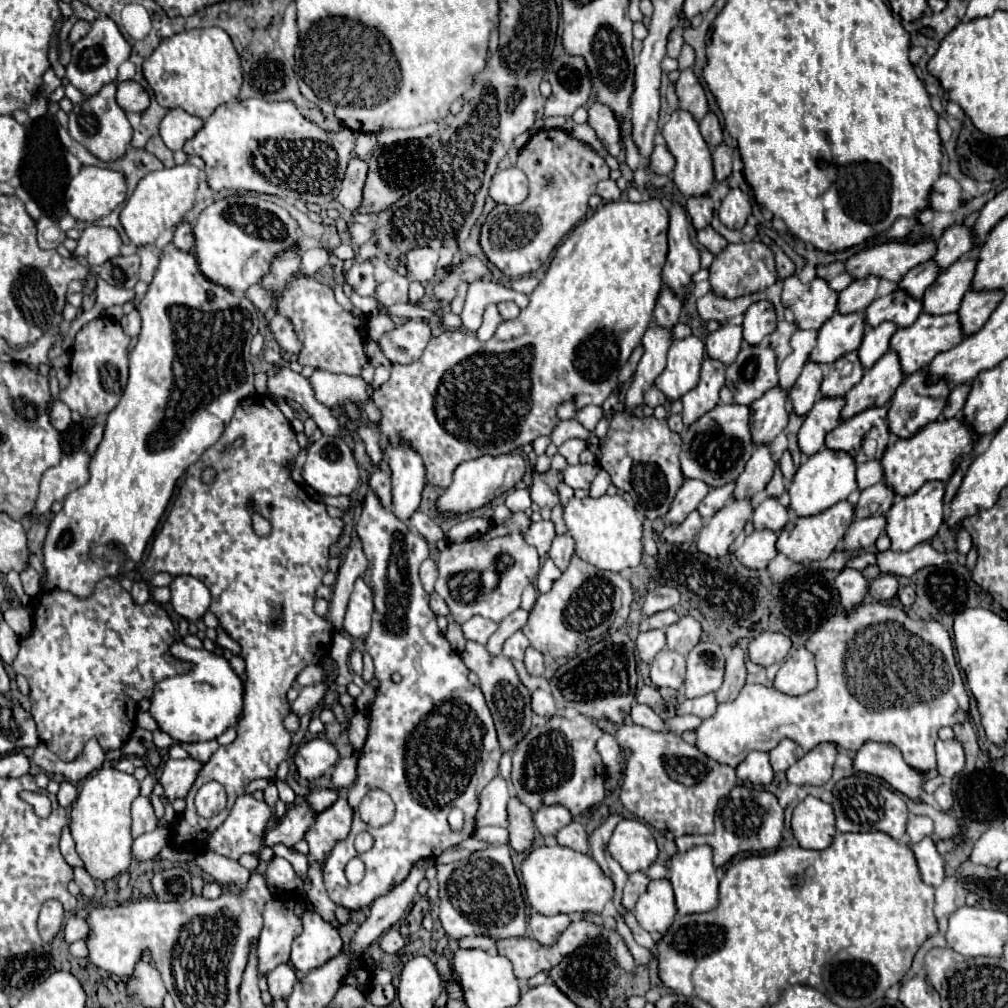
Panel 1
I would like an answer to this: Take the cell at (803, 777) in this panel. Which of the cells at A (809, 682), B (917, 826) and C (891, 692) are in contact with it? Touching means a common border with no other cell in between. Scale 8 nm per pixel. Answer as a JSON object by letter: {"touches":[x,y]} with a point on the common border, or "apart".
{"A":"apart","B":"apart","C":{"touches":[821,743]}}

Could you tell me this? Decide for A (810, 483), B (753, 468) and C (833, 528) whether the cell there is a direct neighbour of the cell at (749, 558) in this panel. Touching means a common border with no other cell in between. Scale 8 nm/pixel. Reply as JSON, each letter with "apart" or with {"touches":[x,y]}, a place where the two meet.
{"A":"apart","B":"apart","C":{"touches":[776,542]}}

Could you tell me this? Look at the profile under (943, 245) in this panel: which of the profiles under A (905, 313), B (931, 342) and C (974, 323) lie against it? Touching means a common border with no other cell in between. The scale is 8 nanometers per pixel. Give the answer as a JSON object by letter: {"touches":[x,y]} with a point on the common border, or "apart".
{"A":"apart","B":"apart","C":"apart"}

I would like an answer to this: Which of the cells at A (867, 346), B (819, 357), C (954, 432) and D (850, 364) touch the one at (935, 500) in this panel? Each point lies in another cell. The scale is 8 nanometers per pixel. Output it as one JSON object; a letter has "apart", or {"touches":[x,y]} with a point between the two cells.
{"A":"apart","B":"apart","C":{"touches":[922,485]},"D":"apart"}

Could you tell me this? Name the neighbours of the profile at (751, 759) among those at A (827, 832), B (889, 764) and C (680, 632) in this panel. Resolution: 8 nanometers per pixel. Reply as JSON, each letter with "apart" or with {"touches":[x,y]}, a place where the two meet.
{"A":"apart","B":"apart","C":"apart"}

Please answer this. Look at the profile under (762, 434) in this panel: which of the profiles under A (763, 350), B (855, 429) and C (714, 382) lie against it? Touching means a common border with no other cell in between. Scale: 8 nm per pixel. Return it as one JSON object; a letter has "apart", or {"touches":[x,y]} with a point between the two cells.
{"A":{"touches":[762,395]},"B":"apart","C":"apart"}

